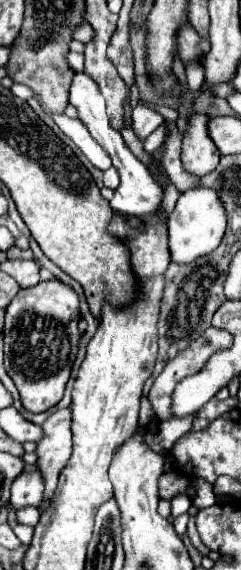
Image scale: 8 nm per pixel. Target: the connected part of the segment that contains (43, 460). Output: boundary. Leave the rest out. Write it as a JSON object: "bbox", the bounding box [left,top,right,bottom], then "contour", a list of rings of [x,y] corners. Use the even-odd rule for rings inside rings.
{"bbox":[38,409,72,507],"contour":[[[58,409],[54,411],[46,423],[42,425],[44,429],[44,437],[38,441],[38,469],[44,475],[46,481],[46,491],[44,491],[44,501],[42,507],[50,501],[56,483],[58,483],[58,473],[62,471],[62,467],[66,465],[70,453],[72,453],[72,411],[66,409]]]}

